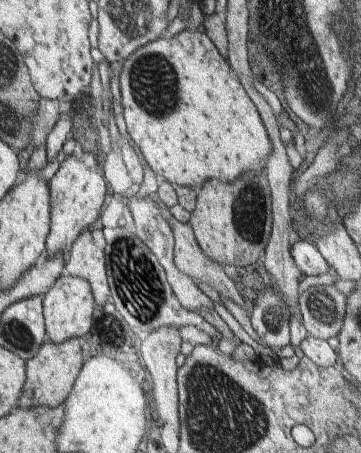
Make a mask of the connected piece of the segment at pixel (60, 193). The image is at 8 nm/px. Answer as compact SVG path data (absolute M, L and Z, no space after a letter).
M84 151L81 159L75 155L66 157L60 168L48 181L50 193L50 230L46 239L45 255L49 258L61 256L67 263L73 242L80 236L85 227L100 217L101 207L105 203L107 185L95 154Z

